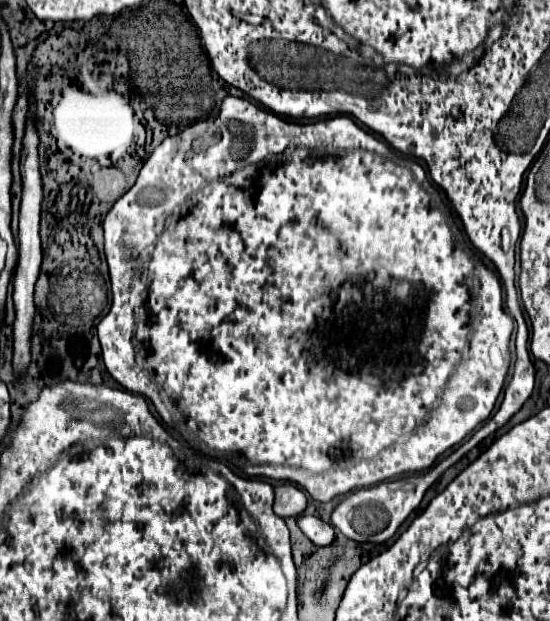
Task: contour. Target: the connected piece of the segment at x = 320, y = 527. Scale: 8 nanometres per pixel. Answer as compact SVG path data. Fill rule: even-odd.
M298 516L298 526L316 546L330 546L334 542L334 528L316 516Z

